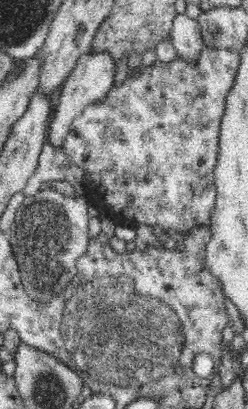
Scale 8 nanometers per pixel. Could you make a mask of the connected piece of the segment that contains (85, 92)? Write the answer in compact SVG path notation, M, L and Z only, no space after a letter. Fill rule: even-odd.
M91 51L83 53L77 61L77 65L73 67L73 71L69 73L67 81L59 91L55 99L52 116L48 121L48 133L46 140L55 147L61 148L72 121L83 113L85 107L97 102L109 93L109 89L113 86L113 77L115 75L115 63L113 58L107 53L92 53Z

